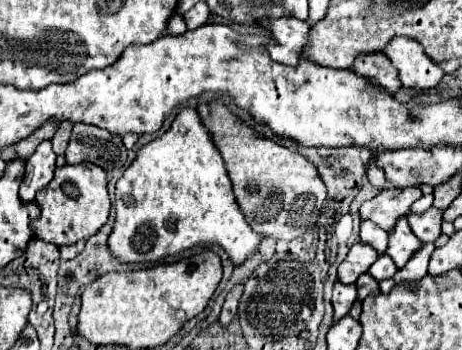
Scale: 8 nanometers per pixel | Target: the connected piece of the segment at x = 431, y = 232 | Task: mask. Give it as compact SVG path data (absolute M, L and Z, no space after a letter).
M430 208L424 214L410 214L408 222L410 222L410 228L412 228L414 236L420 242L436 242L436 238L440 236L442 212L436 210L436 208Z

